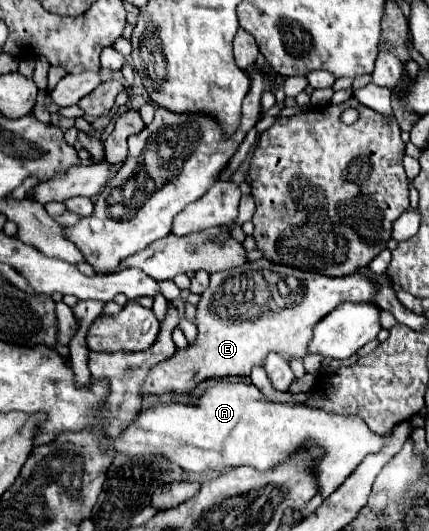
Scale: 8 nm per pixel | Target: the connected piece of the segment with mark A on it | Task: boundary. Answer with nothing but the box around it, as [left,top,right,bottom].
[114,381,386,497]

